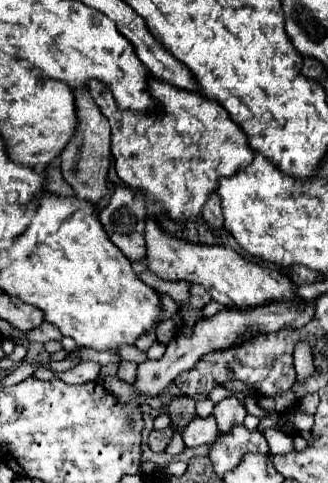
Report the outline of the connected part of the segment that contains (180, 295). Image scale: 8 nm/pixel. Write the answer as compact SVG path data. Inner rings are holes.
M145 271L145 273L141 273L139 277L141 277L147 285L151 285L155 291L171 297L171 299L177 303L177 307L183 307L185 303L189 303L191 283L187 283L187 281L163 281L163 279L159 279L157 275L151 275L151 271Z

